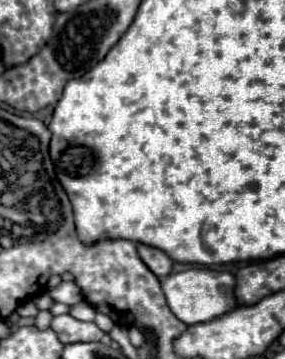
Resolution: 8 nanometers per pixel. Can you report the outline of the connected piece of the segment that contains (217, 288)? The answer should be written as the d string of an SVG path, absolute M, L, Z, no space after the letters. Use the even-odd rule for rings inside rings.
M189 268L183 272L173 272L161 280L163 294L171 312L185 324L197 324L203 320L213 320L225 312L231 312L237 302L233 298L235 278L229 272L217 272L209 268Z

